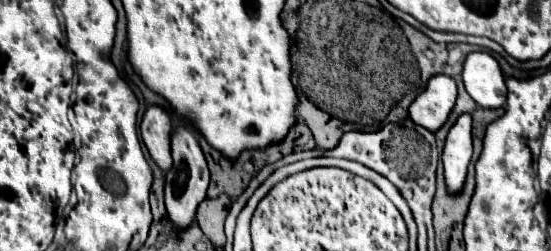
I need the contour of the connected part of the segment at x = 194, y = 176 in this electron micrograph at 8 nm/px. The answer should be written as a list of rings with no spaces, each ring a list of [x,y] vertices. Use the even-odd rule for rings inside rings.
[[[183,124],[177,126],[171,134],[171,156],[173,156],[173,168],[167,172],[165,204],[167,204],[167,212],[175,228],[185,230],[193,222],[197,206],[205,200],[207,186],[209,186],[209,168],[207,168],[203,150],[197,142],[197,136]]]

